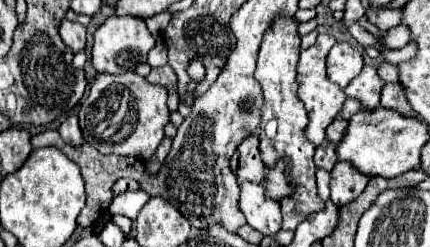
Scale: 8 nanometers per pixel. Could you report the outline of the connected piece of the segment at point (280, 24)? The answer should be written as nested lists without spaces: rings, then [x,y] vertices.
[[[276,18],[274,26],[268,28],[264,42],[260,46],[258,54],[258,68],[256,68],[256,80],[260,82],[264,90],[264,110],[262,110],[262,124],[258,128],[260,138],[260,154],[266,168],[274,168],[276,162],[284,160],[286,170],[284,176],[288,178],[288,184],[292,188],[292,194],[280,200],[282,208],[282,228],[284,230],[296,230],[308,214],[324,210],[324,202],[316,194],[316,166],[314,166],[314,150],[312,142],[306,138],[306,126],[308,126],[308,114],[298,98],[298,80],[296,80],[296,64],[300,56],[300,36],[296,32],[294,18]]]

